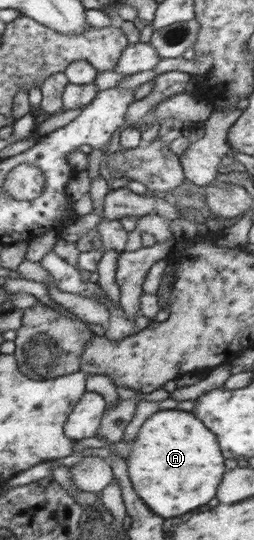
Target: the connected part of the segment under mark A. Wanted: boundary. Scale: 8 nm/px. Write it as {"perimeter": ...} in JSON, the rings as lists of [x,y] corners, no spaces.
{"perimeter":[[[177,409],[157,410],[143,423],[135,441],[129,473],[147,509],[167,519],[181,517],[191,509],[205,505],[215,497],[215,489],[223,475],[223,455],[209,429],[193,417],[192,412]]]}

